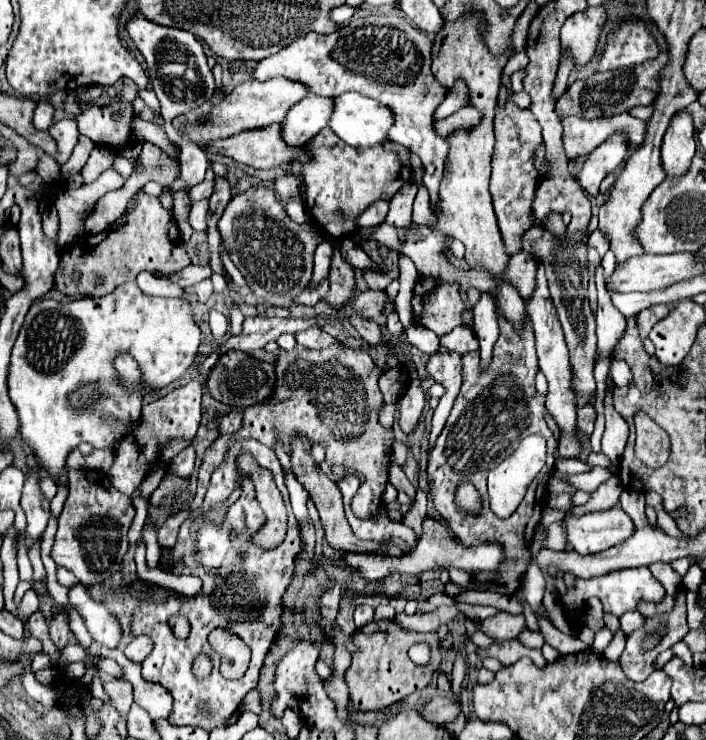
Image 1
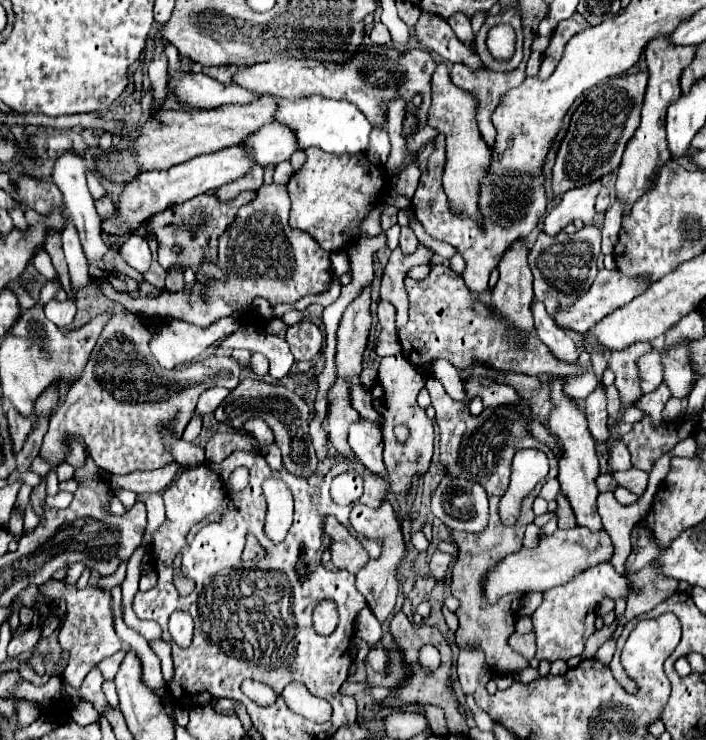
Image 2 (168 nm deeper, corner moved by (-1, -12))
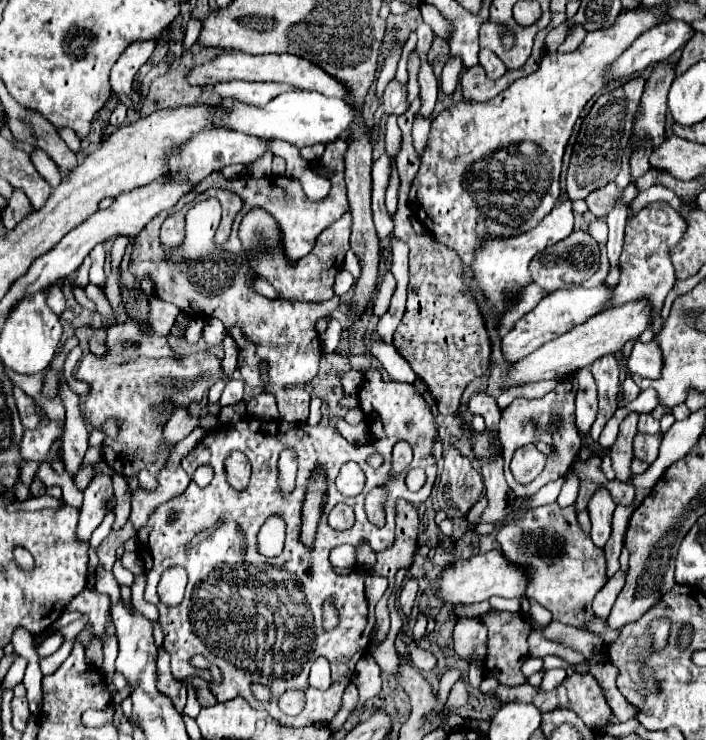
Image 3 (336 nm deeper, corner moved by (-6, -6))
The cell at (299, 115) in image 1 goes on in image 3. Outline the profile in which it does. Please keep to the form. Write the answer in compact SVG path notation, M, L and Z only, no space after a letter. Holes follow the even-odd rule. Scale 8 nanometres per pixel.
M204 130L196 136L192 136L178 152L170 156L170 172L186 172L188 178L198 184L208 174L220 172L228 164L252 164L254 160L262 158L266 152L270 152L270 138L250 138L248 134L238 134L236 130ZM204 168L210 168L208 174L202 172Z

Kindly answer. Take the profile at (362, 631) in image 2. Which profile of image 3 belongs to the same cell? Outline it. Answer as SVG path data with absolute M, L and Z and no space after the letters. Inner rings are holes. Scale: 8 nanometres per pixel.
M402 630L399 631L399 636L405 643L408 652L410 652L410 658L412 658L412 662L414 662L414 666L418 670L432 670L436 666L436 658L434 658L432 652L426 652L426 650L416 648L412 637L406 635Z

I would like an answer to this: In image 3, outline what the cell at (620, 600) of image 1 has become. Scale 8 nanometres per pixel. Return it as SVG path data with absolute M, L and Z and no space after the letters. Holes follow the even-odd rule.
M556 502L534 508L524 520L512 520L498 532L498 542L504 554L530 568L530 582L526 596L540 602L552 612L552 620L576 628L594 620L592 600L606 584L606 556L598 550L588 536L584 536L574 506L560 508Z

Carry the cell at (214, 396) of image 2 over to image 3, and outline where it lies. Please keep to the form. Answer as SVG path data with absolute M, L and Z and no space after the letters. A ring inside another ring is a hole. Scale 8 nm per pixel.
M228 380L226 382L226 388L220 396L220 406L228 406L228 404L234 404L234 402L240 402L242 400L242 392L244 392L244 382L242 380Z

